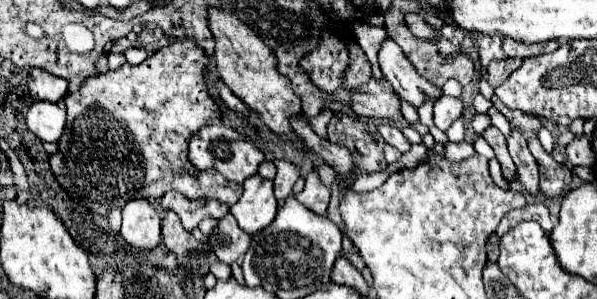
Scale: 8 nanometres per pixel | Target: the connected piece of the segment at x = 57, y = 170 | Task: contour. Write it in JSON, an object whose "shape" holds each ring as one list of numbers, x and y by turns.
{"shape":[[175,41,175,43,171,43,171,45,163,47,163,49,159,49,155,55,147,57,141,65,129,65,129,63,125,63,125,65,121,65,117,71,107,71,107,73,99,73,99,75,89,77,89,79,79,87,79,91,75,91,75,93,71,93,71,95,67,95,67,97,63,99,63,103,65,103,65,107,67,107,67,125,65,125,65,133,63,133,61,141,57,143,57,145,59,145,59,151,53,153,53,155,49,155,49,165,51,165,51,171,53,171,55,179,57,179,57,183,59,183,77,203,81,203,85,209,89,209,89,211,93,211,93,213,97,213,97,215,107,215,111,207,119,207,119,209,121,209,121,207,123,207,127,201,131,201,131,199,149,199,149,201,159,199,159,197,163,197,169,189,175,189,175,191,183,193,187,199,205,199,205,197,209,195,209,199,223,201,223,203,229,205,229,207,235,205,235,203,239,201,241,193,243,193,243,187,241,187,239,183,231,183,231,181,227,181,225,177,221,177,221,175,215,173,215,171,209,171,209,179,207,179,203,173,199,173,197,169,193,169,191,163,189,163,189,159,187,159,187,143,189,143,191,135,193,135,195,131,199,131,203,125,207,125,211,119,217,119,217,117,219,117,219,109,217,109,217,105,215,105,215,99,207,93,207,87,205,87,205,79,203,79,205,65,207,65,207,55,203,53,203,49,201,49,199,45,195,45,193,41]]}

